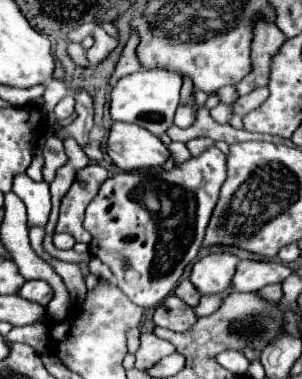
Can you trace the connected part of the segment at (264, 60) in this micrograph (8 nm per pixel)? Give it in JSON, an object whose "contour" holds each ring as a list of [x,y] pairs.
{"contour":[[[258,20],[254,24],[254,40],[252,40],[252,72],[244,78],[236,88],[240,94],[252,92],[258,86],[268,84],[270,74],[270,58],[278,52],[278,48],[284,44],[286,36],[278,30],[276,24]]]}

